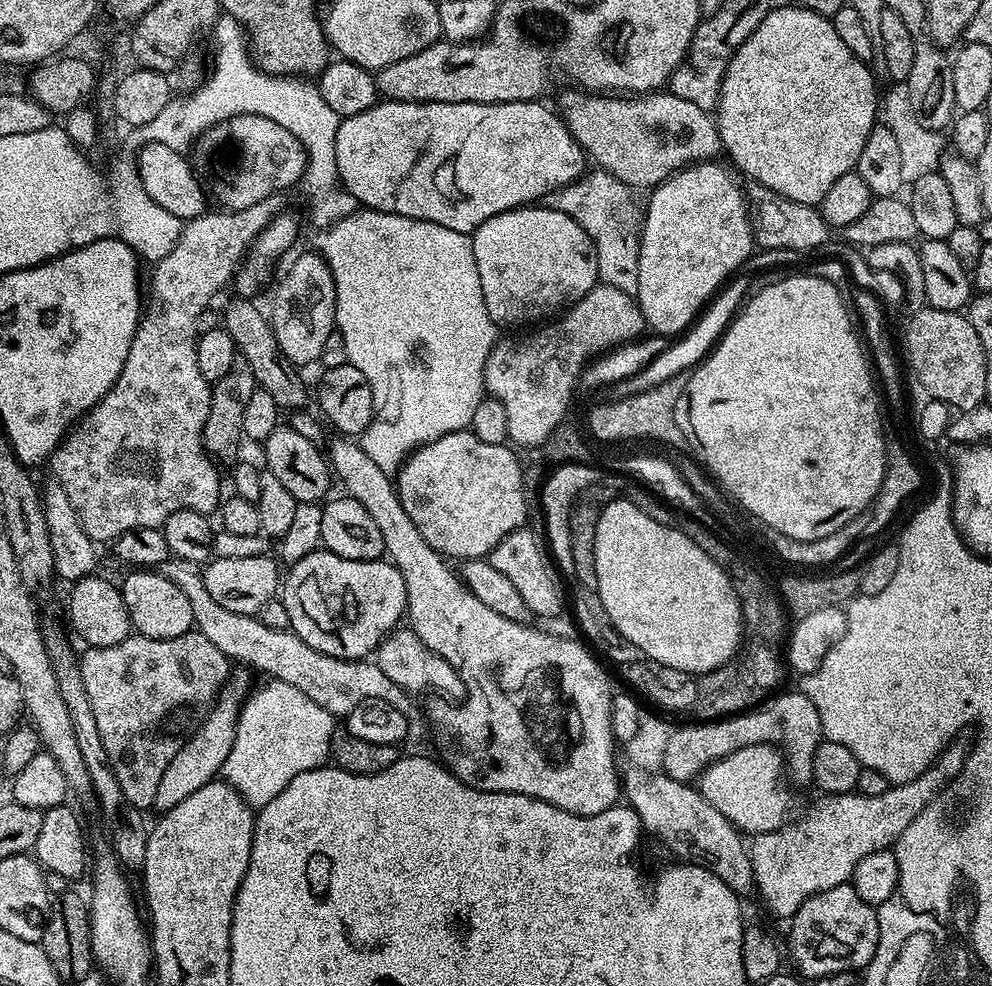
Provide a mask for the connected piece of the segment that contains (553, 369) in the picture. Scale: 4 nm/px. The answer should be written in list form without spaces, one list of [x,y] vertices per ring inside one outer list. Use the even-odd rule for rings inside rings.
[[[597,283],[596,287],[590,289],[581,300],[571,305],[568,314],[561,324],[545,323],[540,326],[545,328],[540,328],[537,332],[528,332],[525,336],[512,336],[509,340],[497,339],[496,345],[490,350],[490,358],[486,358],[484,387],[491,399],[502,402],[502,407],[506,410],[508,440],[513,445],[543,445],[549,434],[560,424],[565,423],[567,416],[564,415],[568,412],[572,391],[577,391],[580,374],[589,361],[593,361],[601,354],[609,353],[621,344],[643,337],[646,332],[644,315],[636,303],[635,296],[622,294],[622,290],[614,290],[614,286]]]

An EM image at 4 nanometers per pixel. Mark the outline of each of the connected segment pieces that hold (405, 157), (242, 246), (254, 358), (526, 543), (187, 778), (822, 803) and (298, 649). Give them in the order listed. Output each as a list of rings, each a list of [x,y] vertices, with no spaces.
[[[381,99],[374,106],[370,106],[370,110],[362,110],[362,114],[345,116],[341,119],[338,134],[334,138],[334,154],[338,158],[338,174],[341,185],[350,194],[354,194],[354,198],[361,206],[372,208],[375,212],[389,212],[415,220],[429,220],[438,226],[446,226],[450,230],[465,234],[475,232],[478,226],[482,226],[482,222],[486,222],[498,214],[539,201],[548,192],[553,192],[555,188],[574,183],[586,172],[584,151],[570,134],[570,130],[564,125],[563,120],[553,109],[551,112],[544,105],[544,102],[534,100],[515,100],[505,104],[471,104],[470,102],[415,104],[401,100]]]
[[[277,194],[266,198],[262,202],[254,202],[254,206],[246,206],[245,208],[237,208],[235,210],[209,210],[202,216],[195,216],[193,220],[187,221],[180,229],[180,237],[174,246],[174,250],[170,250],[170,254],[166,254],[166,258],[155,261],[152,272],[152,296],[153,300],[147,303],[146,311],[143,313],[140,325],[136,328],[136,333],[131,333],[130,339],[130,354],[126,354],[126,366],[122,366],[122,374],[118,374],[118,378],[114,382],[114,386],[110,386],[110,390],[98,403],[84,413],[80,417],[78,423],[69,431],[68,435],[60,441],[55,452],[50,457],[50,465],[52,464],[52,472],[55,483],[62,486],[62,490],[66,490],[66,498],[70,498],[70,506],[74,506],[74,510],[78,514],[78,522],[82,522],[82,530],[86,530],[86,534],[90,534],[90,538],[97,542],[111,542],[117,540],[122,534],[126,534],[126,530],[138,530],[139,528],[160,528],[166,518],[170,518],[170,514],[174,514],[178,510],[194,510],[205,514],[212,514],[219,509],[222,503],[222,495],[220,496],[220,472],[217,461],[209,456],[204,448],[204,427],[206,426],[206,416],[210,414],[210,398],[212,397],[212,384],[206,378],[202,378],[202,370],[198,370],[198,350],[196,349],[197,338],[197,319],[202,311],[206,311],[212,304],[211,300],[219,294],[224,288],[224,283],[233,279],[234,273],[241,267],[239,265],[244,260],[244,255],[250,252],[260,231],[263,230],[271,220],[282,211],[285,207],[285,197]]]
[[[233,298],[228,309],[222,312],[222,326],[234,338],[237,353],[246,362],[250,362],[250,370],[254,370],[256,387],[266,390],[270,398],[282,410],[304,410],[308,405],[308,388],[299,376],[297,369],[284,359],[282,350],[278,346],[278,338],[272,329],[272,321],[262,318],[248,298]]]
[[[525,526],[506,534],[506,538],[502,538],[498,546],[494,546],[490,559],[494,570],[506,574],[506,578],[510,578],[518,594],[522,594],[526,606],[530,606],[533,617],[556,616],[564,608],[564,584],[560,581],[559,570],[555,568],[557,565],[546,551],[545,541],[541,537],[540,541],[530,529],[531,527]]]
[[[229,683],[224,691],[216,698],[216,703],[209,710],[207,716],[199,721],[198,727],[192,733],[191,738],[184,743],[182,750],[170,758],[170,766],[162,774],[158,781],[158,794],[154,805],[157,813],[168,812],[182,798],[190,798],[194,790],[202,790],[211,780],[221,775],[226,758],[230,754],[230,746],[234,746],[234,734],[236,733],[236,720],[240,716],[242,701],[245,699],[246,691],[240,684]]]
[[[953,742],[939,753],[936,763],[925,770],[918,778],[905,784],[894,784],[888,787],[886,794],[864,796],[861,792],[847,792],[841,796],[821,795],[817,804],[812,804],[804,812],[801,820],[793,819],[786,822],[778,830],[762,832],[751,841],[750,855],[752,857],[752,870],[756,879],[755,891],[760,892],[764,904],[776,916],[790,918],[800,909],[802,902],[814,898],[814,894],[822,894],[822,890],[834,890],[834,886],[849,883],[852,879],[854,866],[866,858],[866,854],[883,852],[891,849],[902,830],[918,818],[918,814],[937,799],[943,784],[957,779],[964,771],[964,762],[967,760],[969,749],[963,748],[960,742]]]
[[[169,558],[165,563],[160,564],[159,572],[170,579],[184,594],[186,598],[191,600],[191,616],[195,629],[204,637],[208,638],[218,650],[222,651],[224,656],[230,660],[235,658],[244,662],[262,672],[268,674],[271,679],[280,680],[288,683],[294,688],[298,688],[300,692],[304,692],[310,700],[314,700],[318,706],[322,706],[330,714],[336,718],[347,716],[358,704],[370,699],[380,699],[388,702],[404,713],[407,717],[413,717],[418,708],[414,704],[415,700],[408,691],[400,685],[394,684],[392,680],[387,678],[380,670],[379,666],[372,660],[346,660],[334,658],[332,655],[324,655],[320,651],[314,650],[312,647],[306,646],[306,642],[302,642],[300,638],[292,631],[276,631],[271,630],[268,626],[262,624],[259,617],[248,616],[242,614],[234,614],[233,611],[226,610],[224,606],[219,605],[214,601],[214,598],[207,593],[205,582],[201,569],[195,565],[186,562],[185,560],[177,560]]]

